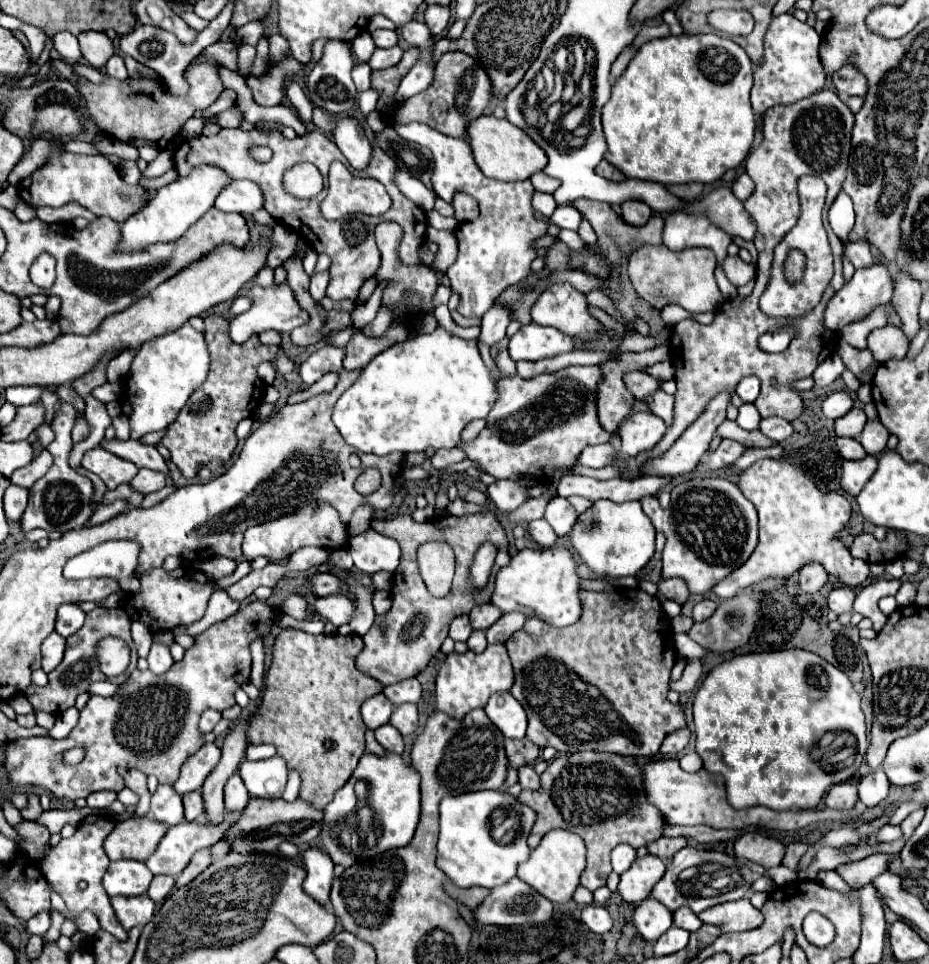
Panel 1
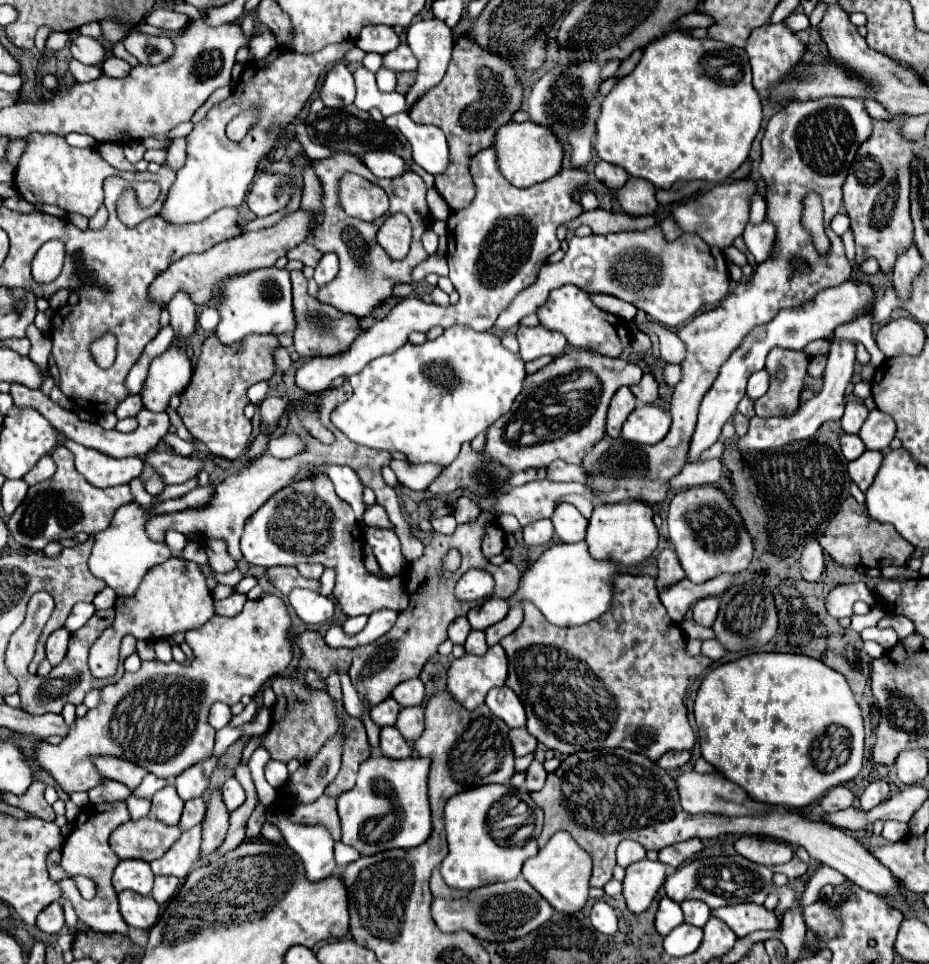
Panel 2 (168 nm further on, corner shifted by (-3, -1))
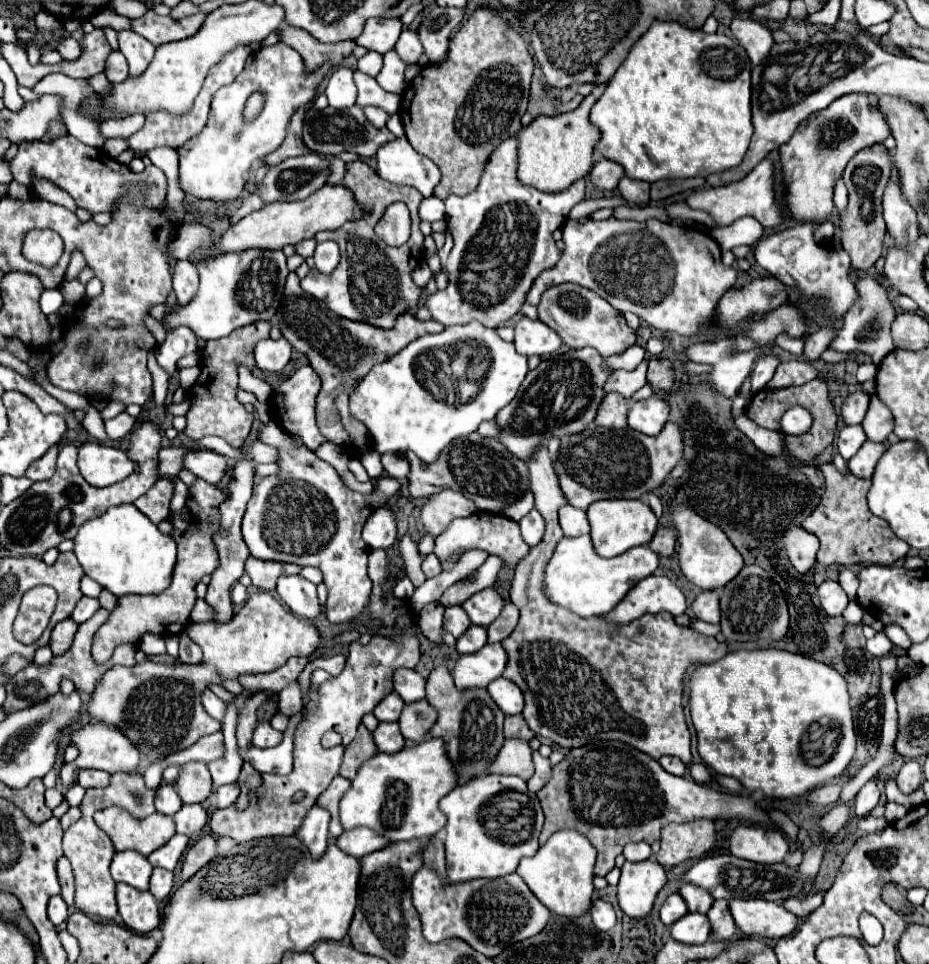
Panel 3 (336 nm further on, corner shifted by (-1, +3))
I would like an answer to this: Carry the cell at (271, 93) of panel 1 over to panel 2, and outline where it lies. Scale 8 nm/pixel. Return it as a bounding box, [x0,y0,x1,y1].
[161,42,353,224]

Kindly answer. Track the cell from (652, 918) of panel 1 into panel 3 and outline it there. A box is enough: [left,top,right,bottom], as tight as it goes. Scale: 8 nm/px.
[661,894,687,926]

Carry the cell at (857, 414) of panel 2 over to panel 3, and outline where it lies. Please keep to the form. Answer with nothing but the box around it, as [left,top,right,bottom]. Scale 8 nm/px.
[841,392,869,426]

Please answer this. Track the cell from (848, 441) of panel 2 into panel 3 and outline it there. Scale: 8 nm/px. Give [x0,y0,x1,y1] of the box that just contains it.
[837,426,867,460]

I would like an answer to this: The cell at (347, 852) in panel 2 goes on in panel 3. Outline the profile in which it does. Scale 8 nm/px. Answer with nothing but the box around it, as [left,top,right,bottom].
[335,828,387,858]

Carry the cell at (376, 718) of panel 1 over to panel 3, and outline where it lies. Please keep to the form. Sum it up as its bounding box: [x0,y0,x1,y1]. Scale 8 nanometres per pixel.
[373,692,405,722]

